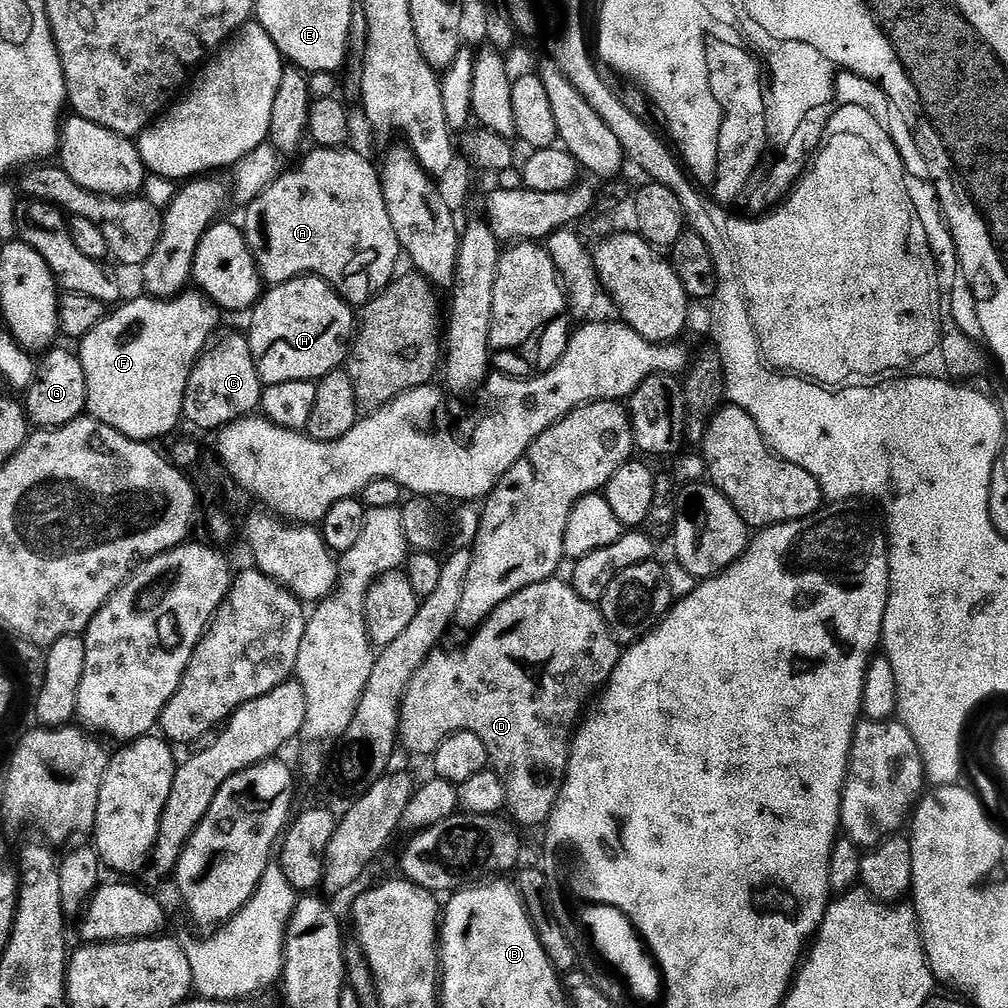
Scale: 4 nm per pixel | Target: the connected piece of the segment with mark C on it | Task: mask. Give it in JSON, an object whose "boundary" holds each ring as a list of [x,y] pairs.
{"boundary":[[[232,334],[216,348],[211,347],[197,359],[185,377],[181,393],[181,413],[194,425],[219,429],[253,413],[261,403],[262,381],[257,374],[247,337]]]}

